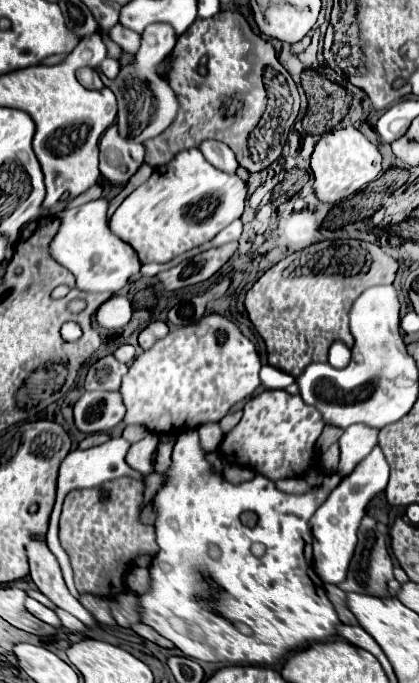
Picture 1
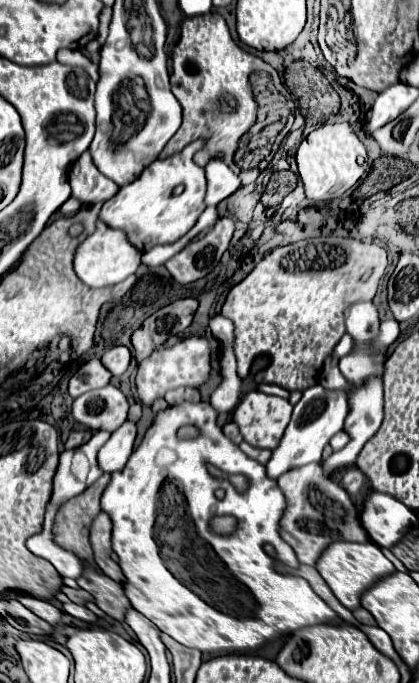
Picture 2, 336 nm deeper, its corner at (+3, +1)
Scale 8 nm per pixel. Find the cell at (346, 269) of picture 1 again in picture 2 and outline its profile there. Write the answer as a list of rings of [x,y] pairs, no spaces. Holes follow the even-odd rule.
[[[319,236],[279,246],[271,250],[247,278],[233,286],[225,298],[221,314],[235,324],[233,350],[237,356],[239,378],[253,376],[255,384],[277,384],[289,392],[307,390],[317,384],[323,360],[333,352],[345,334],[343,312],[361,300],[373,300],[377,284],[387,268],[387,250],[379,244],[365,244],[355,238]]]

